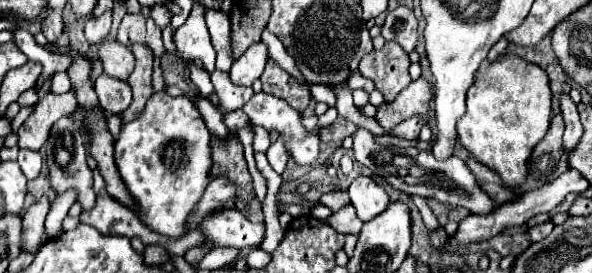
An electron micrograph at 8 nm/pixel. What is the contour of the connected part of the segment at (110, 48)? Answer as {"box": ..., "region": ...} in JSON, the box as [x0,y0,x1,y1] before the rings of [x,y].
{"box":[99,40,135,80],"region":[[[105,40],[99,46],[99,58],[103,62],[103,72],[117,80],[127,80],[135,66],[133,52],[127,46],[119,44],[117,40],[113,40],[113,42]]]}

